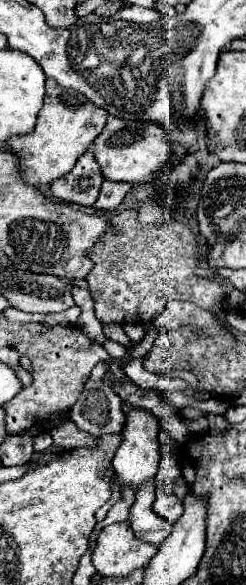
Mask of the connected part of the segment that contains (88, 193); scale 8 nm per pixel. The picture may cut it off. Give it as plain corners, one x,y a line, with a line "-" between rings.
91,149
79,157
67,177
59,177
51,183
51,195
79,205
93,205
99,197
103,183
103,173
99,173
99,163
91,157

